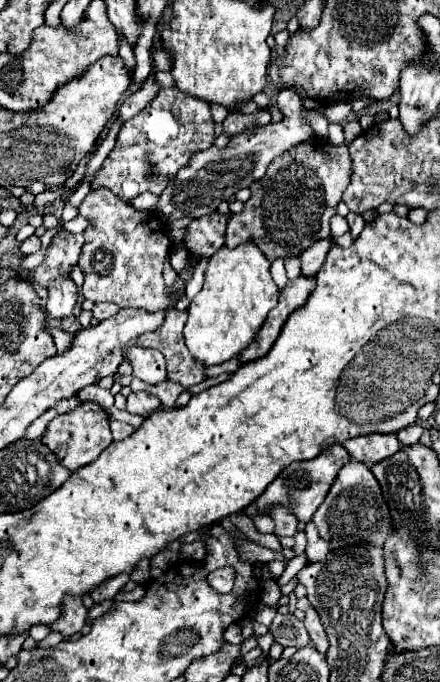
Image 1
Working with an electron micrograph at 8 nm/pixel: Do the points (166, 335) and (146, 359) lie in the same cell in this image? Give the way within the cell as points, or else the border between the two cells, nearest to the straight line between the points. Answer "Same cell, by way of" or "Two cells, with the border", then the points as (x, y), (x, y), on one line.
Two cells, with the border (136, 345), (140, 347), (158, 350), (159, 352), (161, 352), (161, 354), (163, 354), (163, 356), (165, 356), (168, 379)

